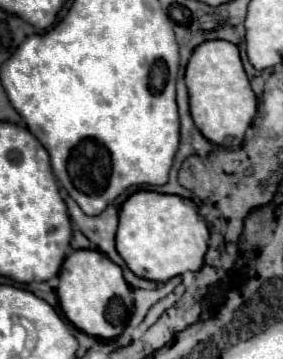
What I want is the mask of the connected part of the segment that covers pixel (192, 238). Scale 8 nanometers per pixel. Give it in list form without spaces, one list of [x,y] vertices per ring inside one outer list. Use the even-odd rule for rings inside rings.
[[[140,190],[122,204],[115,246],[136,276],[166,282],[188,270],[200,270],[208,248],[208,226],[190,198]]]

